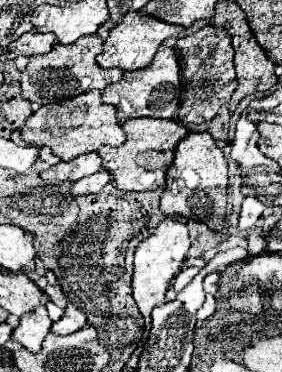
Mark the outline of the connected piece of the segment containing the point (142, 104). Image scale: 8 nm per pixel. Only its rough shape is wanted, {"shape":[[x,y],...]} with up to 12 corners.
{"shape":[[176,49],[102,91],[130,117],[170,119],[182,95]]}

